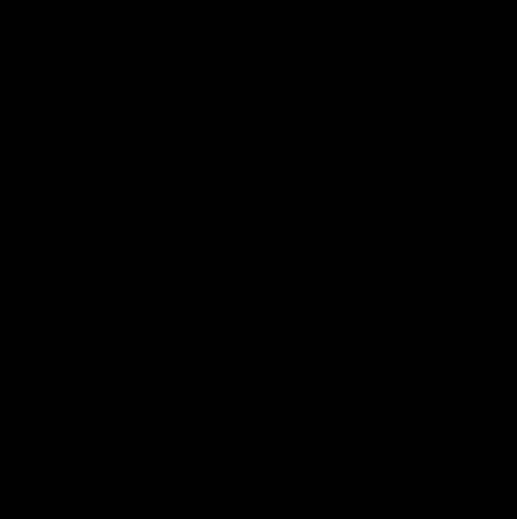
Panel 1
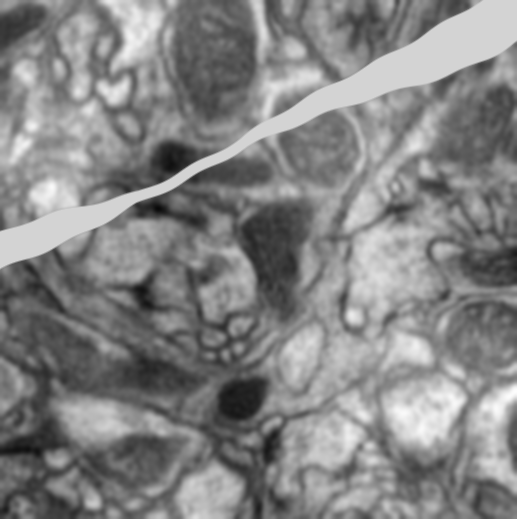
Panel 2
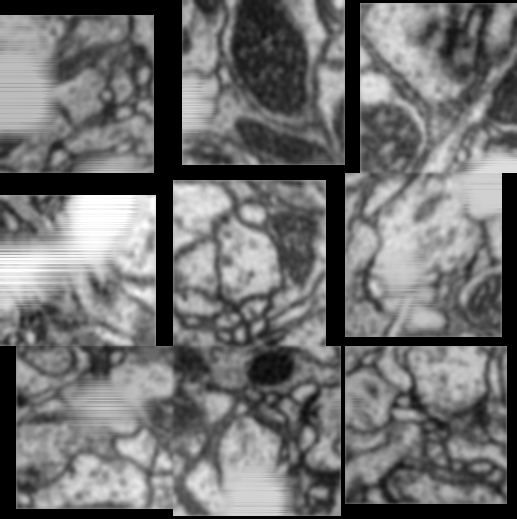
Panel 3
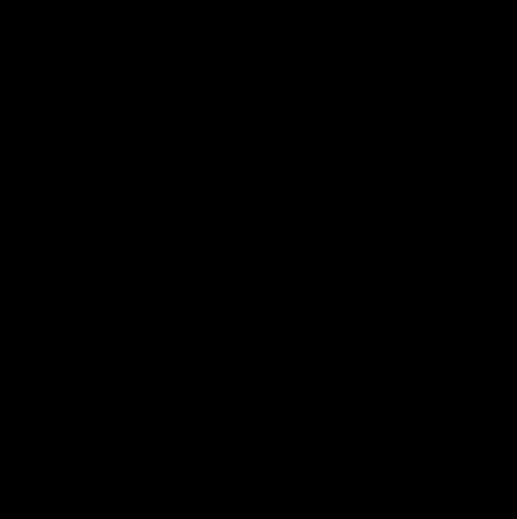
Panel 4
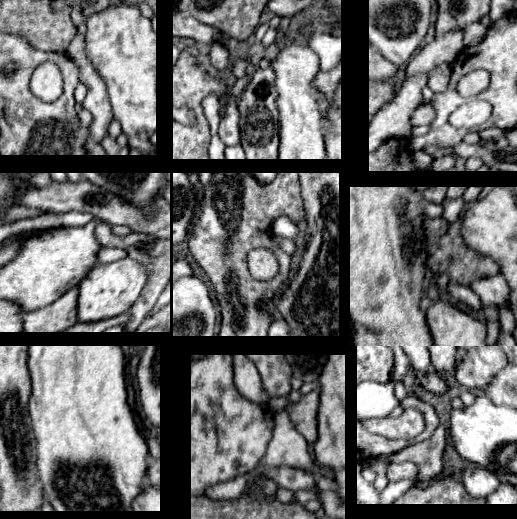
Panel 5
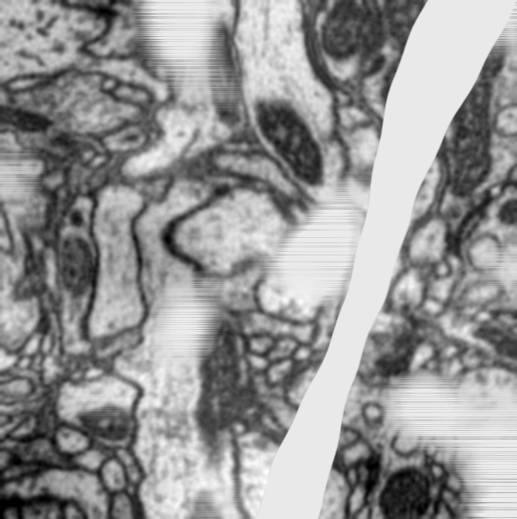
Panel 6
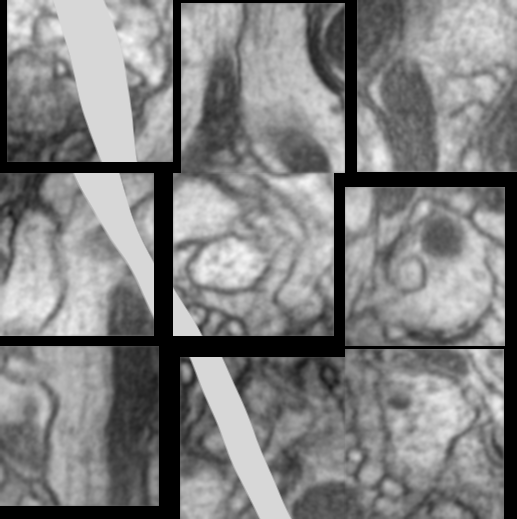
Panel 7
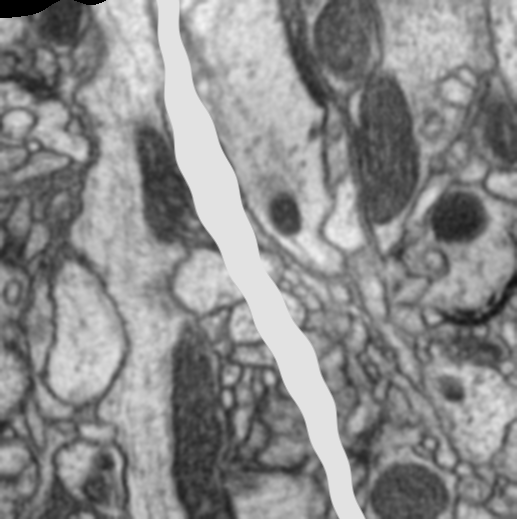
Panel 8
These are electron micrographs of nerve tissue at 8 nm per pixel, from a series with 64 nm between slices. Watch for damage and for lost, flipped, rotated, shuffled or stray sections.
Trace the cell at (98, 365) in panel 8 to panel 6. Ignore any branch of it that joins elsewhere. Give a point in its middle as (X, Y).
(117, 307)

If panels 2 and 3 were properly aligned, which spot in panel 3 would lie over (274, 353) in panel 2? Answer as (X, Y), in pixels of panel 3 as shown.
(290, 331)

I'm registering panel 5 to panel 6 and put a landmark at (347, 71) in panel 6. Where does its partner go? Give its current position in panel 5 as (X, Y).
(181, 238)

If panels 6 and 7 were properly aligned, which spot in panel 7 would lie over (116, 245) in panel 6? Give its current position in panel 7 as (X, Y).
(31, 253)

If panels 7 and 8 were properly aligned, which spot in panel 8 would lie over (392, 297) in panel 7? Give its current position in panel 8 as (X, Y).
(419, 288)

